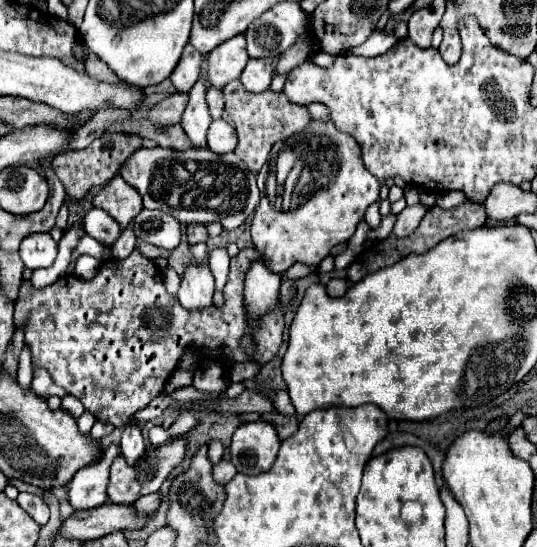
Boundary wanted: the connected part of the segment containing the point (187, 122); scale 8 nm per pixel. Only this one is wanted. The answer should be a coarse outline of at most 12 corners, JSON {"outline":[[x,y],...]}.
{"outline":[[198,80],[182,116],[192,148],[206,148],[212,122],[206,106],[206,86]]}

